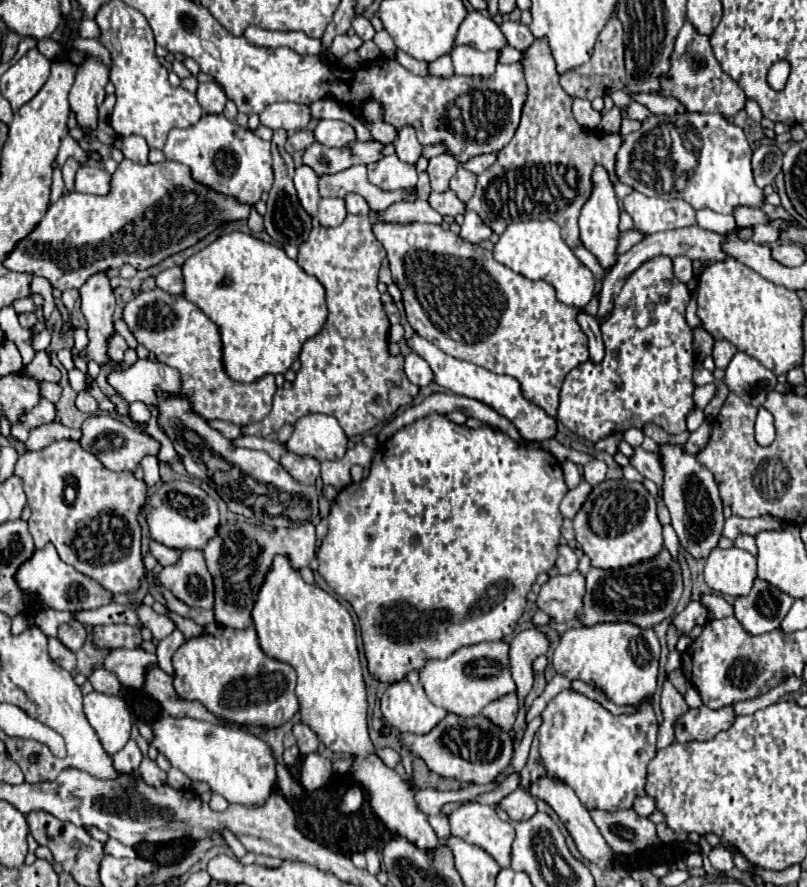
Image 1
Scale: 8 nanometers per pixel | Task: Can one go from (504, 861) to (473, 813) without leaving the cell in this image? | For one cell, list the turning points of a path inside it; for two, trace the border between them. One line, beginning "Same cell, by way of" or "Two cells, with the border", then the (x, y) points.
Same cell, by way of (490, 845)

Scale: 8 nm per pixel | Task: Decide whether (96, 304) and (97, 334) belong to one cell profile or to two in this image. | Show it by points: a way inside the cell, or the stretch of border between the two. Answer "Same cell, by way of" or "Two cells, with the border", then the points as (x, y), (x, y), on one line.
Same cell, by way of (98, 319)

